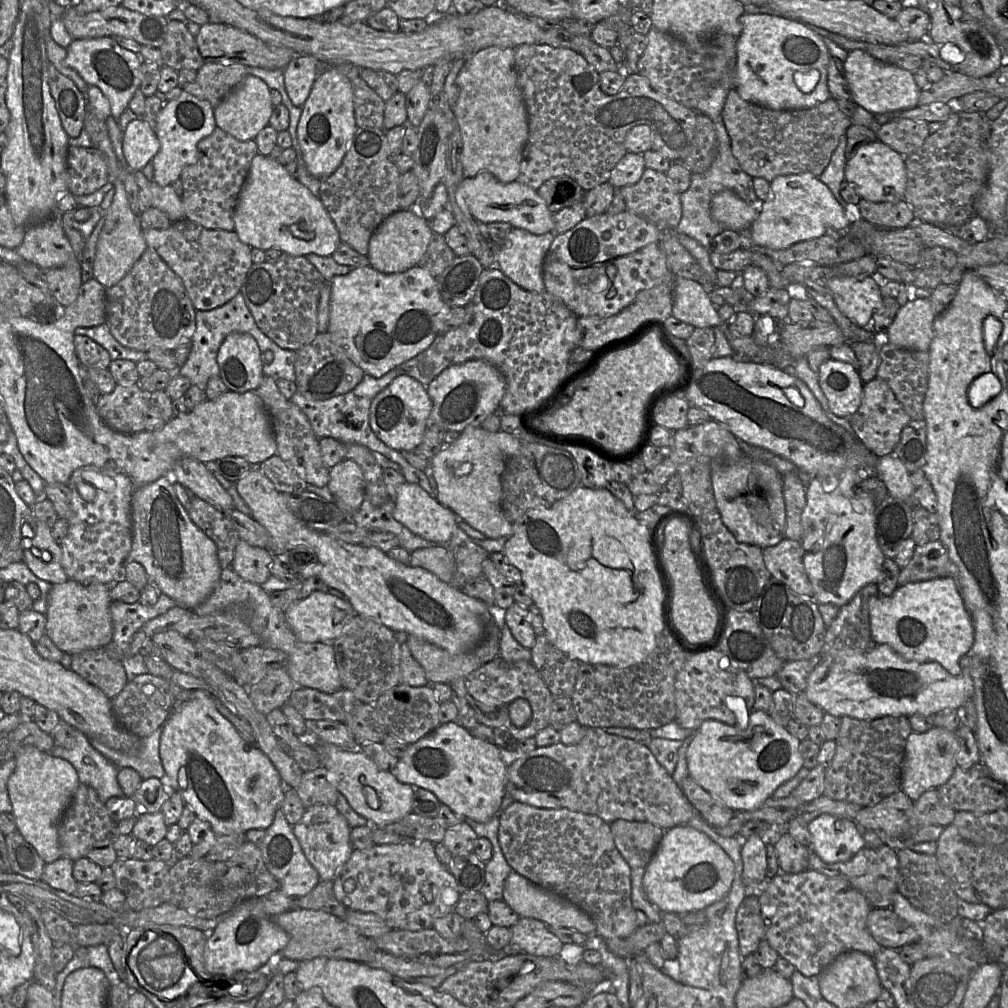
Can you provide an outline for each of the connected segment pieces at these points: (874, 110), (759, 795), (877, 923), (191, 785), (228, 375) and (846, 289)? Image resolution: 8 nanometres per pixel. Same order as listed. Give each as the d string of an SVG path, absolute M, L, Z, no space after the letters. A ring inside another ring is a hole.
M861 50L848 51L844 61L845 78L851 92L851 102L873 115L899 113L918 106L921 90L912 72L881 62Z
M752 710L747 728L727 725L718 720L705 720L693 733L687 748L686 761L689 776L703 787L715 800L734 811L752 810L770 798L783 783L792 779L804 766L799 750L800 740L793 736L786 727L761 710Z
M872 908L867 918L867 927L882 948L900 948L918 943L919 940L916 929L891 908Z
M213 696L177 705L162 727L159 755L173 790L218 834L266 830L285 798L287 785L270 759L247 743L217 709Z
M229 334L219 348L217 363L218 377L228 391L255 391L264 377L262 352L249 334Z
M835 276L825 282L825 286L832 293L839 310L858 327L868 328L874 313L883 304L881 294L882 281L876 276L857 279L851 276Z

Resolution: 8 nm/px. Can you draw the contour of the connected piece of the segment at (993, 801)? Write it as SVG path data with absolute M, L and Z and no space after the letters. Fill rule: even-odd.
M982 762L965 770L956 767L949 780L937 789L942 801L956 812L987 813L1007 809L1005 785L996 781Z

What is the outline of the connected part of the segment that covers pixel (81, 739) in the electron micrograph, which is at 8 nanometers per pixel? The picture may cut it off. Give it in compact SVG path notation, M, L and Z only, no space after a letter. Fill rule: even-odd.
M75 730L74 736L77 742L73 748L55 745L50 755L70 762L77 771L79 782L94 788L103 803L112 797L123 797L117 780L120 768L97 751L85 734Z

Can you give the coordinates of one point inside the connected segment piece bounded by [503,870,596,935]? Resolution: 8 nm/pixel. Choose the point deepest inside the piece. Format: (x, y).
(527, 899)

